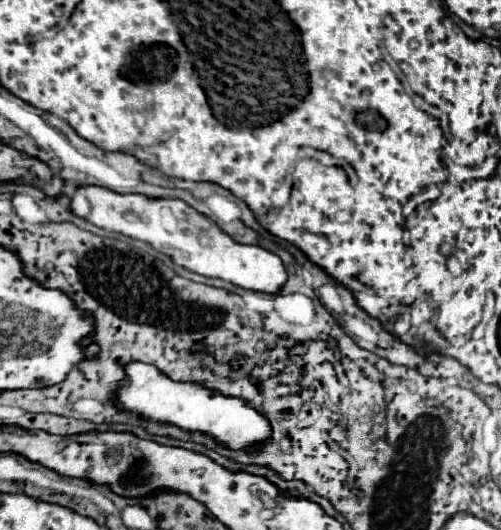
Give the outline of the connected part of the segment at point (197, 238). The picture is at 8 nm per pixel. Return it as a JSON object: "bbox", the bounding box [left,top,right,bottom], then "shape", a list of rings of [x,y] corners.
{"bbox":[70,185,288,293],"shape":[[[82,185],[74,191],[70,207],[78,217],[90,221],[92,225],[146,241],[155,250],[170,255],[176,265],[182,265],[188,271],[200,273],[204,277],[218,277],[260,293],[278,293],[288,279],[278,255],[258,245],[236,243],[210,217],[198,213],[182,199],[152,199],[140,193],[122,195],[106,187]]]}

